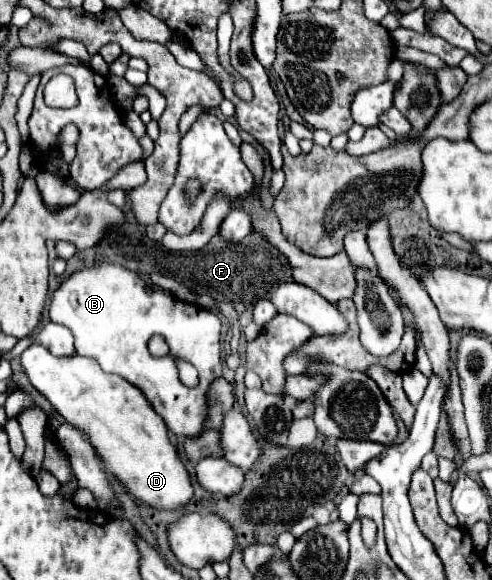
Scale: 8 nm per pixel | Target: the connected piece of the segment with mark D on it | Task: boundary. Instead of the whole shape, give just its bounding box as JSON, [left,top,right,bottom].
[21,342,193,508]

